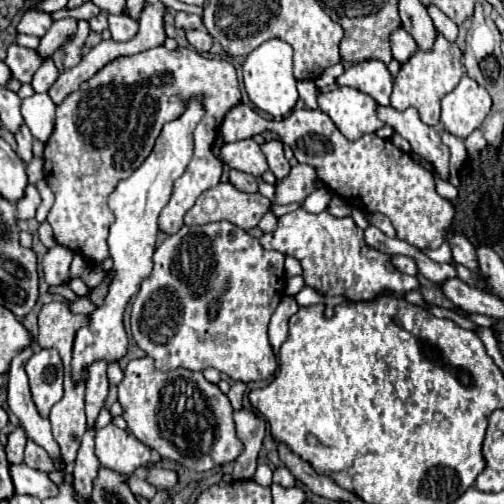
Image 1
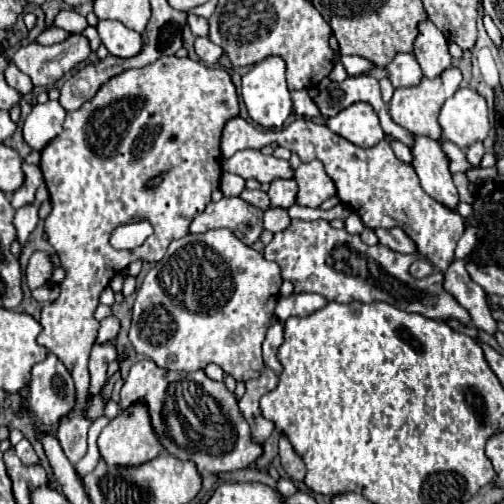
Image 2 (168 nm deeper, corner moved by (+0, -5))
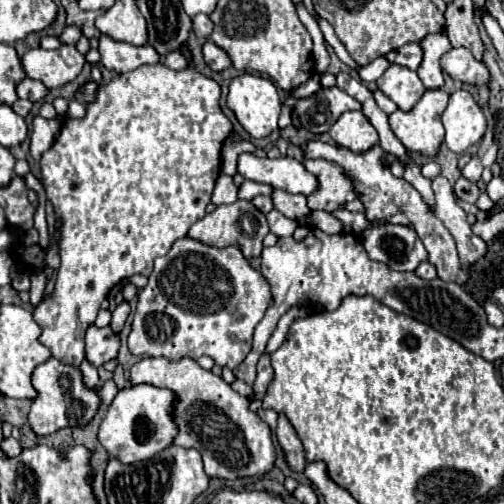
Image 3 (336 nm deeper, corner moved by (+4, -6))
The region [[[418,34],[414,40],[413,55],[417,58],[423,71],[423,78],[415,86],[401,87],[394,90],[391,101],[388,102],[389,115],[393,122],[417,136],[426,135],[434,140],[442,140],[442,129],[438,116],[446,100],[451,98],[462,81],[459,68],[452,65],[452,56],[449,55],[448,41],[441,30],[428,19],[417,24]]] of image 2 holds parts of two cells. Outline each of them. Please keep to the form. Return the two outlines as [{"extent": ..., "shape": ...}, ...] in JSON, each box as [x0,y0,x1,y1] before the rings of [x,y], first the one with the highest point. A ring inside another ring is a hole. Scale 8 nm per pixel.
[{"extent":[412,19,452,78],"shape":[[[428,19],[419,22],[417,30],[412,54],[417,58],[424,76],[435,78],[452,65],[447,38]]]},{"extent":[388,65,462,140],"shape":[[[454,65],[449,66],[442,74],[435,78],[423,76],[415,86],[401,87],[394,90],[391,101],[388,102],[389,115],[393,122],[417,136],[426,135],[434,140],[442,140],[442,129],[439,125],[438,116],[446,100],[451,98],[462,81],[462,73]]]}]

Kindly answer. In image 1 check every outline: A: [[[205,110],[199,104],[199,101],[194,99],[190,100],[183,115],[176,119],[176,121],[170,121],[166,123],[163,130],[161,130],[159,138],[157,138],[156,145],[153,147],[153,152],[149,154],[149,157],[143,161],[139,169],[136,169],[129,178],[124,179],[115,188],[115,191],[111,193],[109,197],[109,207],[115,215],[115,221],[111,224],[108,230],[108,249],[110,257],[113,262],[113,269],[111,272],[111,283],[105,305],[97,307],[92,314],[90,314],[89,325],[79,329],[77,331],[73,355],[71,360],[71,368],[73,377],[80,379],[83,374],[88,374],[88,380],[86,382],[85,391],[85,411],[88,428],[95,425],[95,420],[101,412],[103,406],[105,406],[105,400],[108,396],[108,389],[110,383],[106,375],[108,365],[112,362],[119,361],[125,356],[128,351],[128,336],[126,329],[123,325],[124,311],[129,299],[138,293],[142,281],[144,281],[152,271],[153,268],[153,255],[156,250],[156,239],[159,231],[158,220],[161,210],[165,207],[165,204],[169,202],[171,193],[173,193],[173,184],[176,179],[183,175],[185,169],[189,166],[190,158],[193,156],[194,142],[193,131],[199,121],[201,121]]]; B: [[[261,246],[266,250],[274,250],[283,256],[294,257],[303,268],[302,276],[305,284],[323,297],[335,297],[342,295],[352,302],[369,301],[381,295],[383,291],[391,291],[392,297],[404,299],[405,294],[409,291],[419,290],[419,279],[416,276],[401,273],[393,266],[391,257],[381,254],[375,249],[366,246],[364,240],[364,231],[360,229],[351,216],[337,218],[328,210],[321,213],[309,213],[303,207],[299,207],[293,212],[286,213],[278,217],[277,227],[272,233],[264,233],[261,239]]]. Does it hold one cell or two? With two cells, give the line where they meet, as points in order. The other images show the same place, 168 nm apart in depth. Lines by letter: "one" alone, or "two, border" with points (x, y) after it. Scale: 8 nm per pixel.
A: two, border (109, 364), (103, 358), (98, 358), (85, 370), (86, 372)
B: one

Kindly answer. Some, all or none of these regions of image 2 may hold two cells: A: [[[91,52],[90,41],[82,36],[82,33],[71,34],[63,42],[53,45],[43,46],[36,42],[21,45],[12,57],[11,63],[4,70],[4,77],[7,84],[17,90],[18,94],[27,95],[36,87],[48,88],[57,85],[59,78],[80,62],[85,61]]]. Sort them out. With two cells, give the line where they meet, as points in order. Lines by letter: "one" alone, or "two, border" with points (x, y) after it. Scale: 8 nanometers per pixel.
A: two, border (11, 63), (22, 71), (35, 87)

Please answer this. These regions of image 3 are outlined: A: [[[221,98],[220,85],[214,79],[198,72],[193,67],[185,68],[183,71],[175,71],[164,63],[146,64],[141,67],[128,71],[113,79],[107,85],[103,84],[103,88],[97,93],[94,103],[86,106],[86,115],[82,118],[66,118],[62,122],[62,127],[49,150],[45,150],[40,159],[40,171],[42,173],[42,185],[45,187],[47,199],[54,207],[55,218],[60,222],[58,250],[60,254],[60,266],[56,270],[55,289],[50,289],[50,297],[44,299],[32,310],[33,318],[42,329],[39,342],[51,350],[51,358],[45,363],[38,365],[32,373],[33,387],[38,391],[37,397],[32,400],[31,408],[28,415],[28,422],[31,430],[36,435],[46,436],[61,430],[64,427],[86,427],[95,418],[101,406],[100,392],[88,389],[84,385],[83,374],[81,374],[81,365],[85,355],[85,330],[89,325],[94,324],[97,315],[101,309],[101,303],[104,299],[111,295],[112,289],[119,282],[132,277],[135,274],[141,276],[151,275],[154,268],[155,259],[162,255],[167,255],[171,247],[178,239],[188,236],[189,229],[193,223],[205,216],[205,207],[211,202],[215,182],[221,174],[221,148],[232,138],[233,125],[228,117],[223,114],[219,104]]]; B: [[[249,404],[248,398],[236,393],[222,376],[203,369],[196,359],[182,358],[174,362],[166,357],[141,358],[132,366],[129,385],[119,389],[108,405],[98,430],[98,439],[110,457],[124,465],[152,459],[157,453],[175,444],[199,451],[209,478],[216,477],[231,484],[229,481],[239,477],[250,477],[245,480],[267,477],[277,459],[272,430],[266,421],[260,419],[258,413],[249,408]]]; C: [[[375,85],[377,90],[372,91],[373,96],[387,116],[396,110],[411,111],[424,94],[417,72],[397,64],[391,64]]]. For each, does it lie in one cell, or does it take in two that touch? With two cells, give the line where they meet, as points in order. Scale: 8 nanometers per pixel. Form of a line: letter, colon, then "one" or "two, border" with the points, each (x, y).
A: two, border (51, 356), (65, 362), (78, 367)
B: two, border (129, 384), (148, 382), (169, 388), (176, 395), (174, 410), (177, 431), (174, 443)
C: two, border (377, 90), (380, 90), (398, 109)

